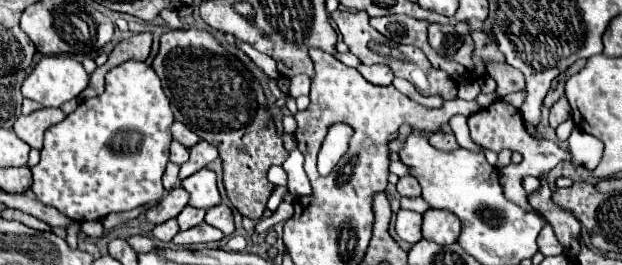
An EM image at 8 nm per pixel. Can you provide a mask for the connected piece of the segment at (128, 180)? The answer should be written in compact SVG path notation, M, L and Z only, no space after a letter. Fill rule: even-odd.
M126 61L110 69L102 95L80 101L74 113L46 131L40 163L32 169L34 195L78 223L160 201L172 123L170 101L152 65Z

